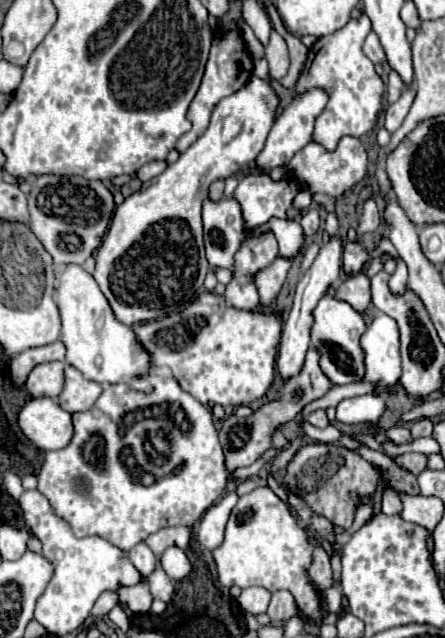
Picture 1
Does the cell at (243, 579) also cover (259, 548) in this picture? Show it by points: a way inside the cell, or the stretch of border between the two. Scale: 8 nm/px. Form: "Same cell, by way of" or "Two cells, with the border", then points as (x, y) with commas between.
Same cell, by way of (248, 563)

